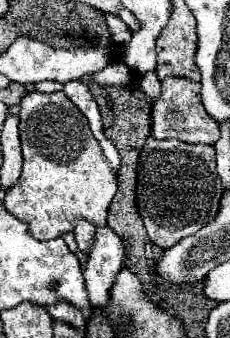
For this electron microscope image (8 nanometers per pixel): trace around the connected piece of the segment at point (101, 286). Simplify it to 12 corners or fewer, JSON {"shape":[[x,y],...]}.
{"shape":[[108,226],[96,230],[84,264],[94,308],[108,306],[108,274],[116,276],[120,238]]}

